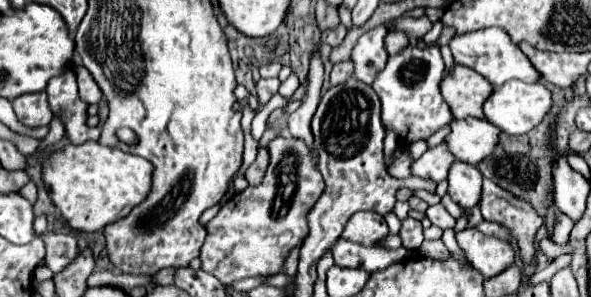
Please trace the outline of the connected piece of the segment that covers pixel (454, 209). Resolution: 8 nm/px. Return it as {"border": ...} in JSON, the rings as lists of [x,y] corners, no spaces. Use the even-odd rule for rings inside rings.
{"border":[[[448,194],[441,199],[441,204],[455,219],[458,219],[463,214],[467,215],[468,218],[470,217],[470,210],[463,210],[459,205],[452,201]]]}

